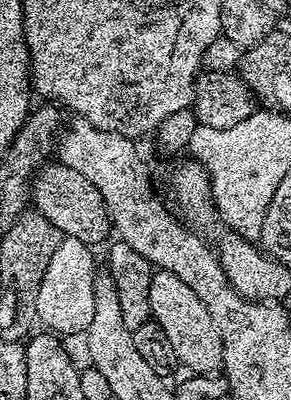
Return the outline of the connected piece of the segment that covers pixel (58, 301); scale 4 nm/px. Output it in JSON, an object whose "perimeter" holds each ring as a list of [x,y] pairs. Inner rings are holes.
{"perimeter":[[[63,237],[57,243],[57,251],[45,267],[45,279],[41,279],[41,291],[37,291],[36,318],[43,321],[48,330],[56,335],[86,333],[93,323],[93,295],[95,294],[95,257],[92,246],[81,243],[81,239]]]}

